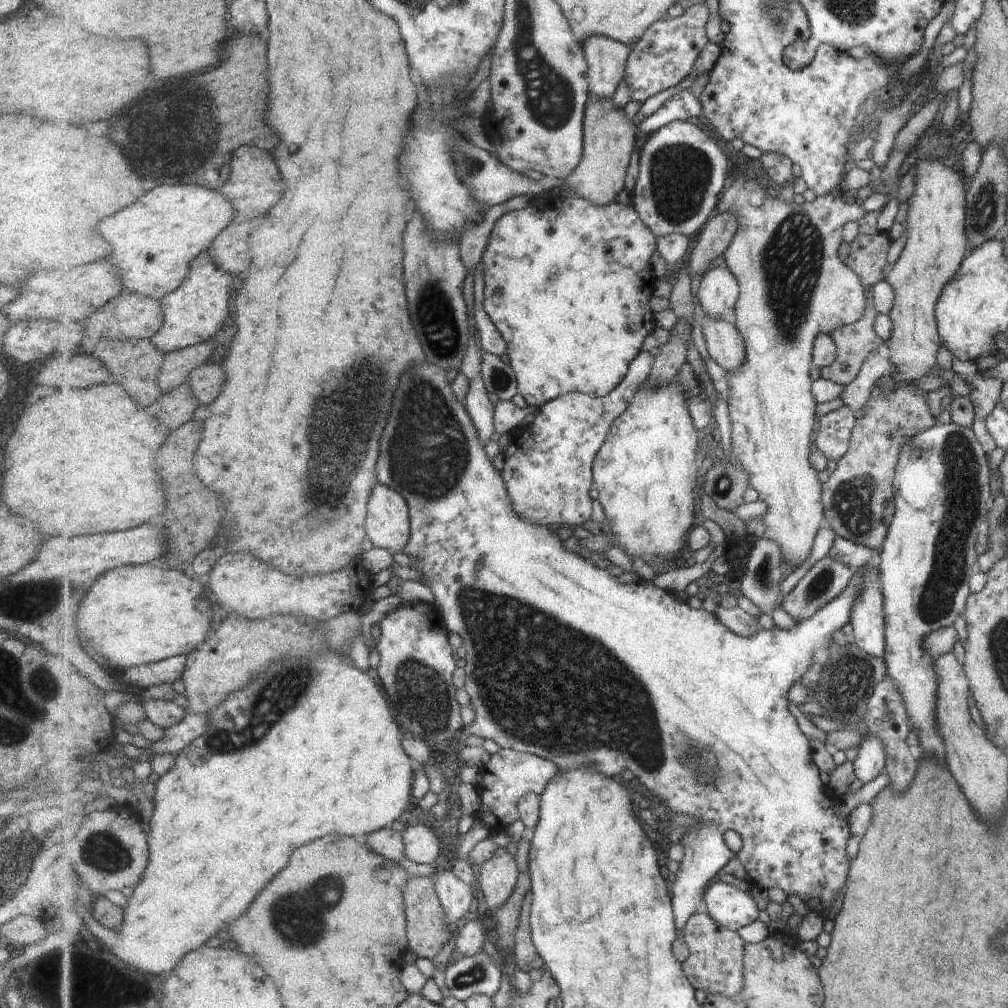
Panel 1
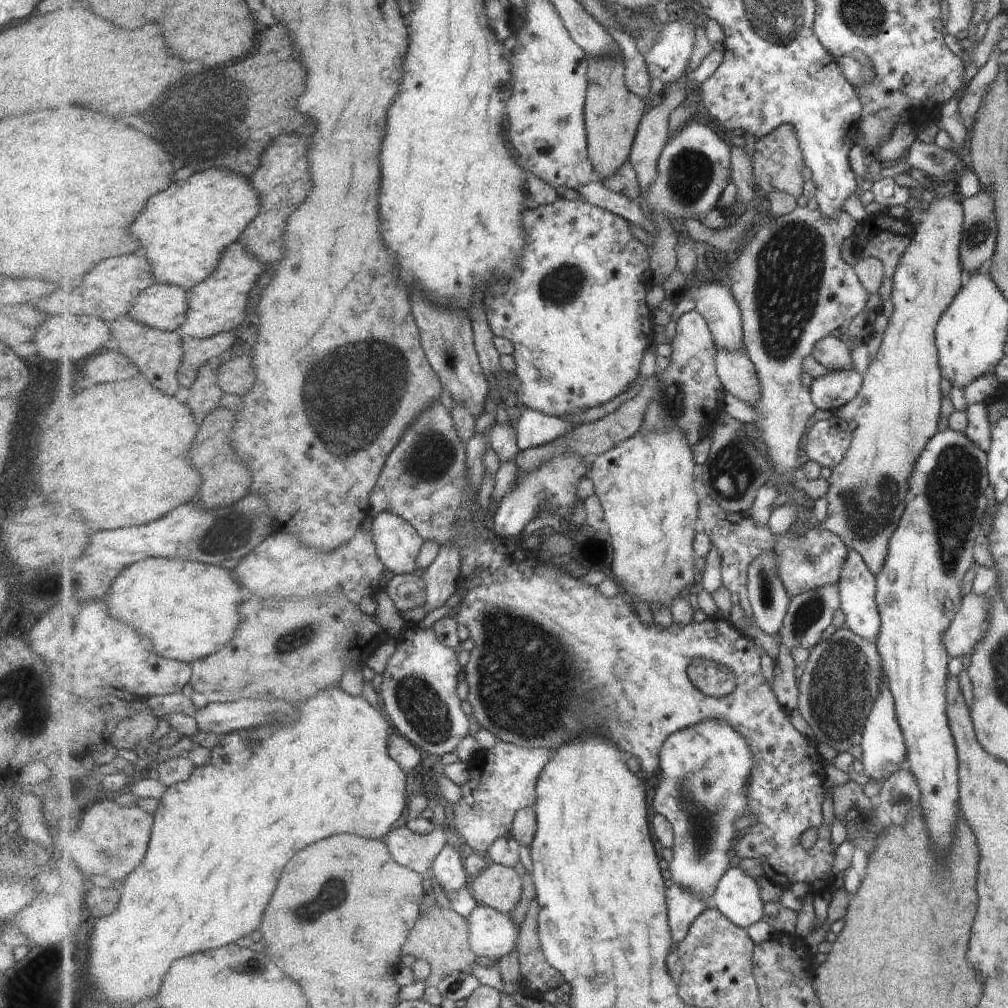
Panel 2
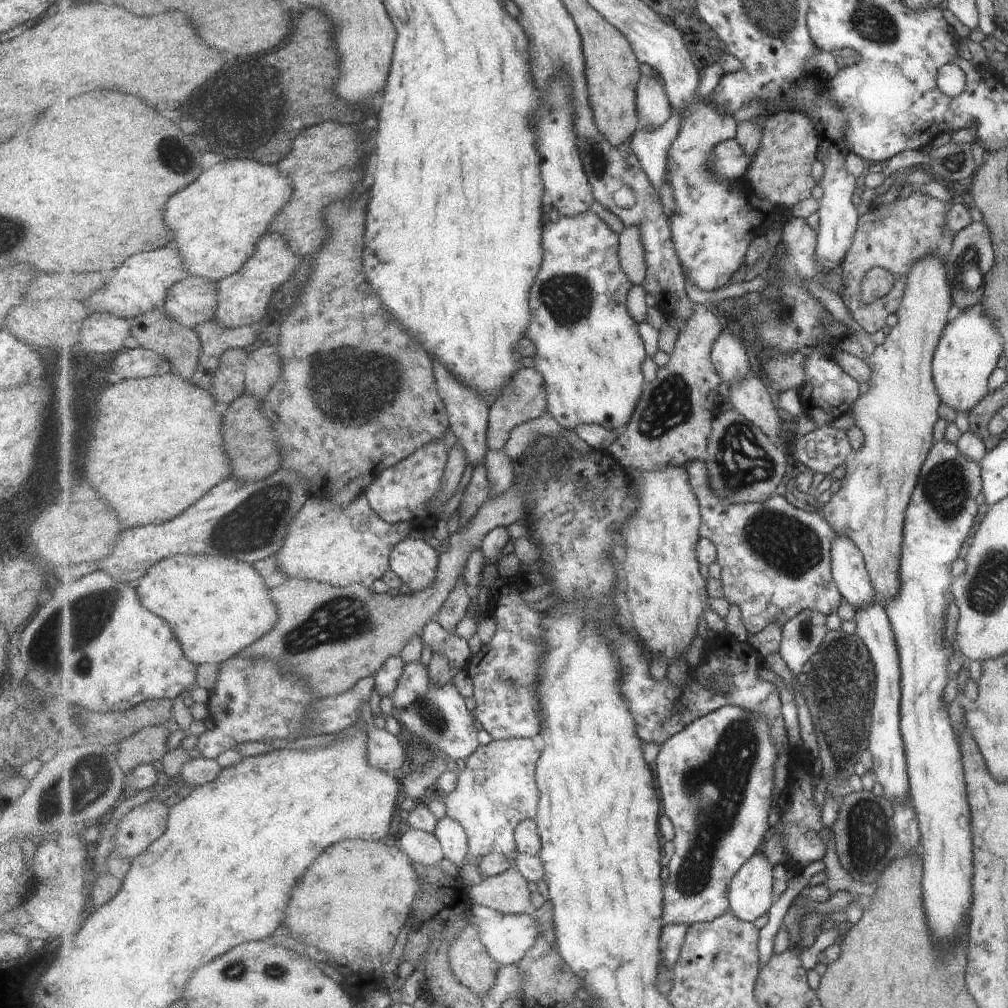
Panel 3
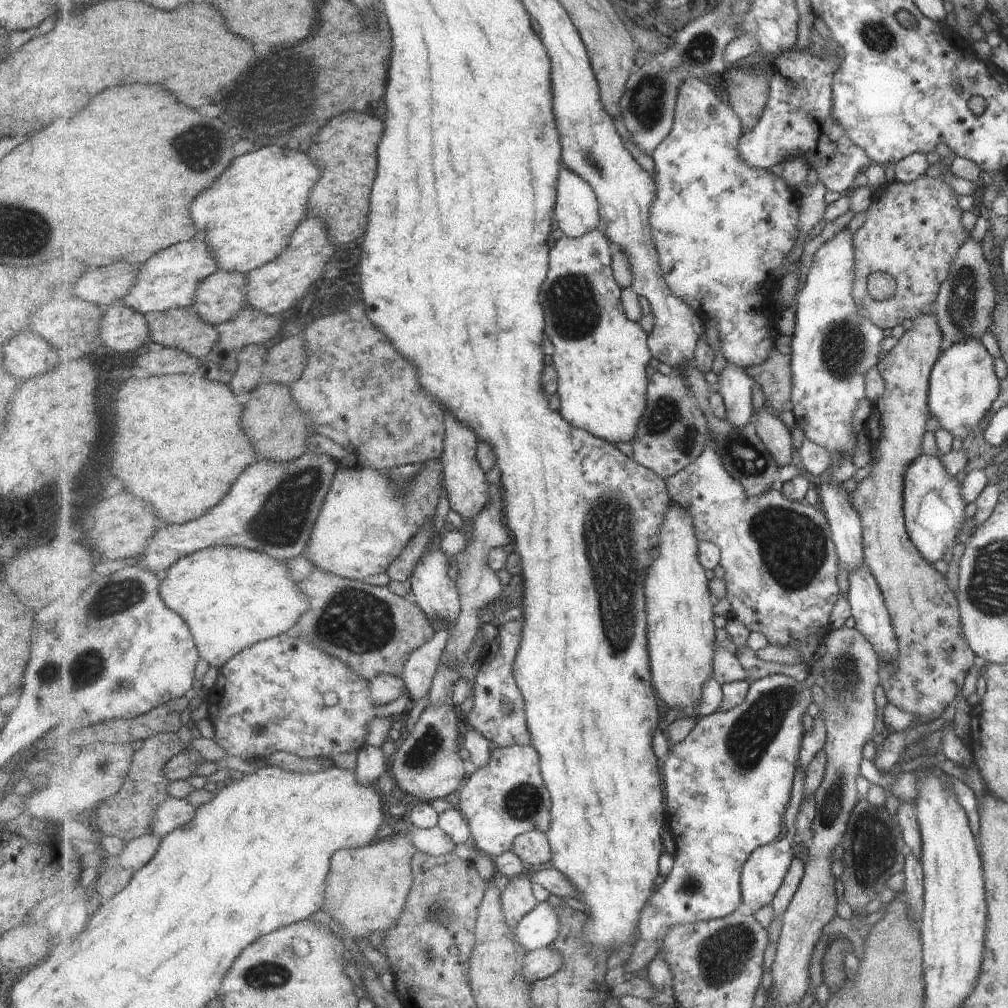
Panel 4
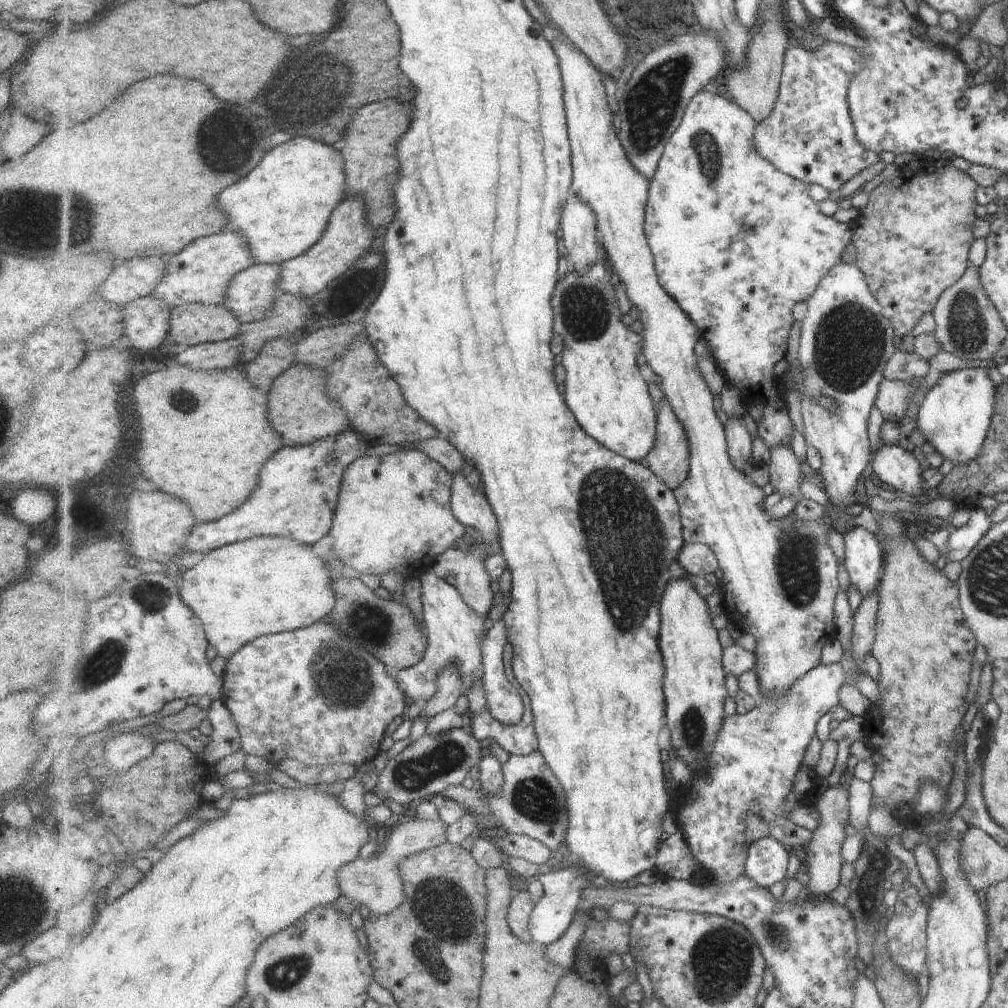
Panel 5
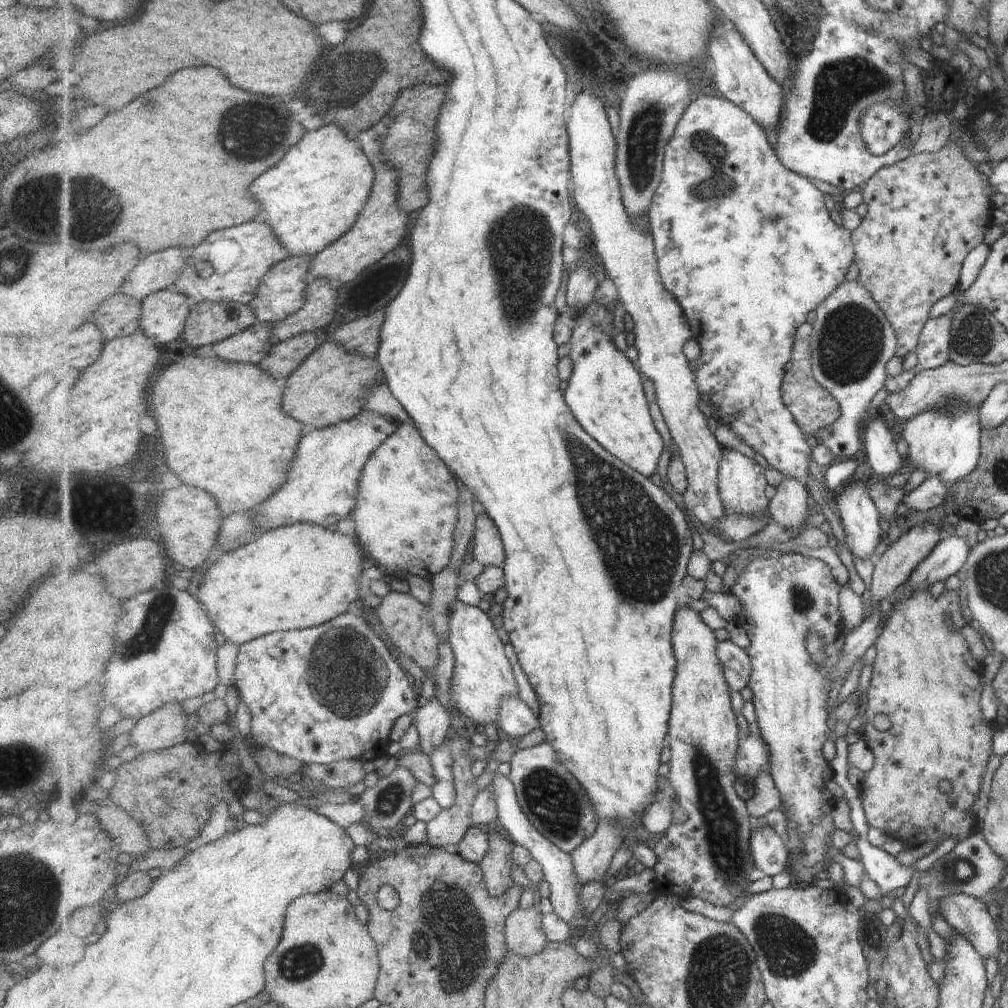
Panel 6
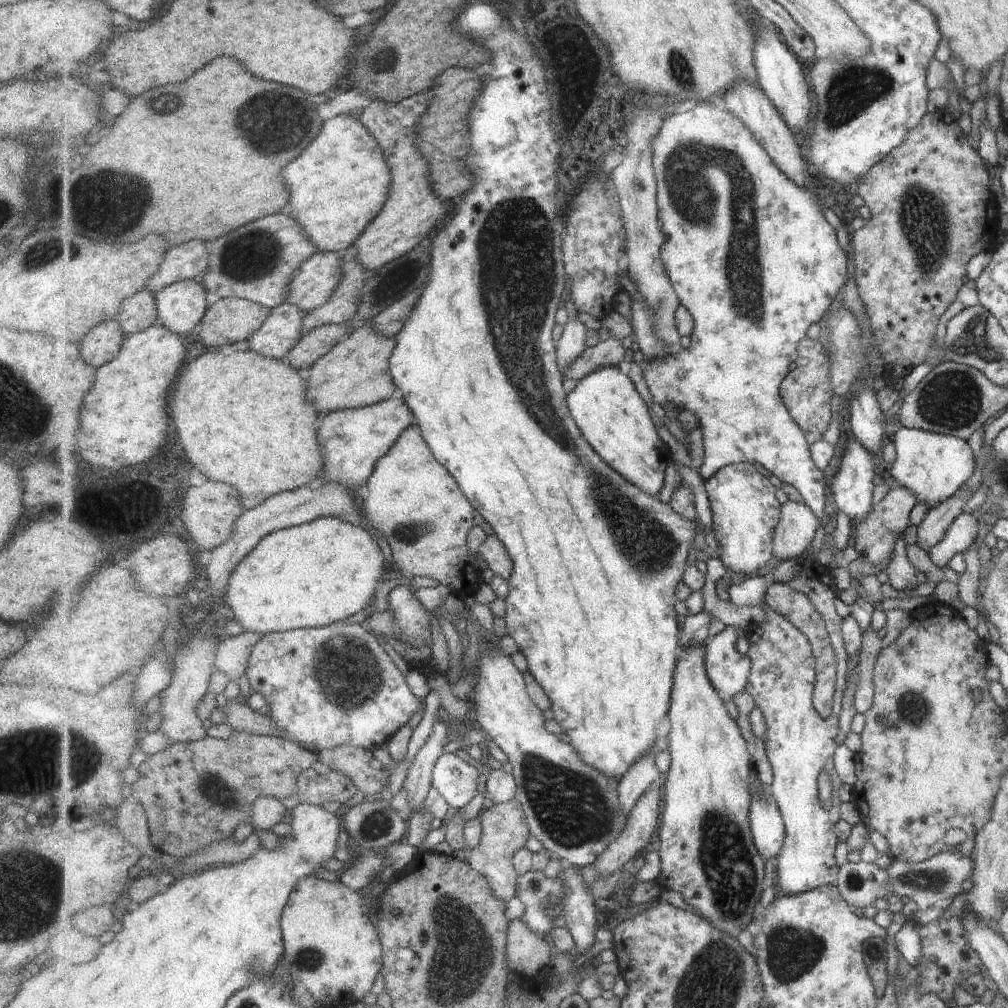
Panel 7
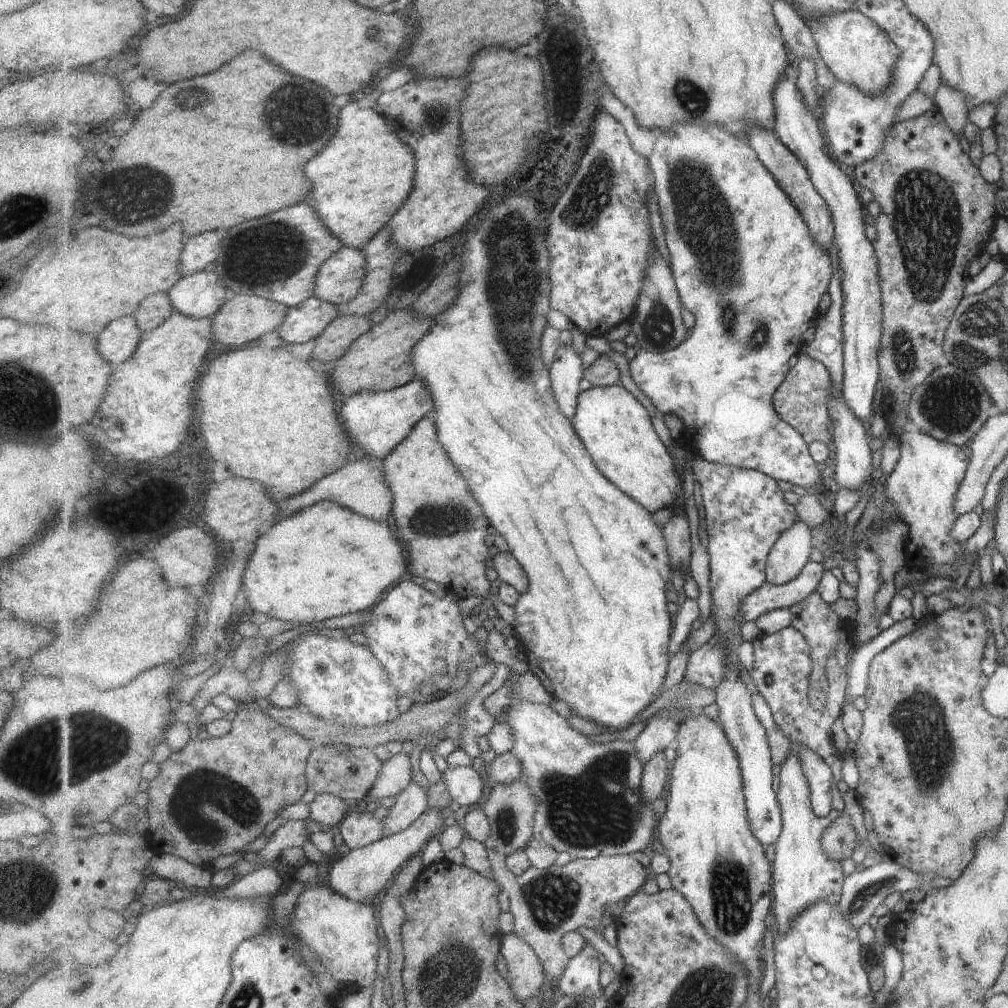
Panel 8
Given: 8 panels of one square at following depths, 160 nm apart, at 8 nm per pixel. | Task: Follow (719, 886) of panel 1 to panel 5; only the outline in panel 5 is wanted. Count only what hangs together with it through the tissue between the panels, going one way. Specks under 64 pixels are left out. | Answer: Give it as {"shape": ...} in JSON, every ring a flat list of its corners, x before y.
{"shape":[[767,836,753,843,746,858,746,872,763,888,784,882,789,870,789,851,775,838]]}

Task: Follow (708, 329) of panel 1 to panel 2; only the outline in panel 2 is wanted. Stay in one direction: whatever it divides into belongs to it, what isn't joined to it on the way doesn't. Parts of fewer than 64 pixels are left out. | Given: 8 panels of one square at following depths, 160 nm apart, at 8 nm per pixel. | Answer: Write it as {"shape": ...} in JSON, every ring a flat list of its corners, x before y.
{"shape":[[745,348,740,351,724,351,718,349,716,356,718,376,727,393,731,393,748,407,755,407,762,397,756,366]]}

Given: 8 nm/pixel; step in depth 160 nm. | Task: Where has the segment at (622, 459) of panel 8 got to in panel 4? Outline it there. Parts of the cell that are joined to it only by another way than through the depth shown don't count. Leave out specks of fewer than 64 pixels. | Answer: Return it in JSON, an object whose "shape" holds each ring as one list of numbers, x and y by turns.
{"shape":[[597,229,578,239,562,236,551,248,551,272,543,284,541,300,547,316,547,336,557,348,552,360,560,378,557,393,563,418,578,429,611,443,631,444,647,412,650,382,647,366,654,356,648,344,649,334,641,325,625,316,621,302,623,287,615,280,613,270,614,248,605,233]]}

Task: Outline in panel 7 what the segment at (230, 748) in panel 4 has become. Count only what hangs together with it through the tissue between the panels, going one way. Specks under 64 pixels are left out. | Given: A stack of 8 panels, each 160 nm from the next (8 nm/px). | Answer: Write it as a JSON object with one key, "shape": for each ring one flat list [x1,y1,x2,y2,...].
{"shape":[[335,623,325,627,268,633,255,646,246,675,250,687,269,702,270,716,284,731,285,740,318,754,341,746,372,752,387,746,421,708,421,700,409,690,405,677,391,656,381,648,378,635,362,624]]}

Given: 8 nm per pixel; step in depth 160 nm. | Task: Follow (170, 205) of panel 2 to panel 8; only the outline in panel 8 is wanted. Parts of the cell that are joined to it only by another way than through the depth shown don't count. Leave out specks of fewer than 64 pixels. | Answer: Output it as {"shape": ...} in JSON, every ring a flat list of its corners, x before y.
{"shape":[[356,97,341,108,339,128,325,150,303,170,313,182,311,204,344,247,361,249,378,236,414,192,415,156,391,125,373,109,359,108]]}

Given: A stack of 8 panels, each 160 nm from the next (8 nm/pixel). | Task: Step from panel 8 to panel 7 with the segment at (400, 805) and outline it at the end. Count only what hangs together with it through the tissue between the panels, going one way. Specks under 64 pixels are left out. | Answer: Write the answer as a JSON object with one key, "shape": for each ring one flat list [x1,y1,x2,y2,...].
{"shape":[[437,722,433,725,433,732,429,740,420,748,411,763,403,782,409,802,413,806,412,813,421,810,421,804,429,795,432,788,432,775,439,758,445,754,447,735,450,734,448,725]]}

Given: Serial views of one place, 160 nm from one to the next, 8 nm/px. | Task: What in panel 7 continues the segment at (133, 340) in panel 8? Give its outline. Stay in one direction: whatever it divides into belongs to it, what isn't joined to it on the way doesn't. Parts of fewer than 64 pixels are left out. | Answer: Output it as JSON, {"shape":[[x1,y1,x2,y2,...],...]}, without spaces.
{"shape":[[115,320,103,322,85,336,81,344,83,358,91,366,103,366,119,356,123,348,123,340,125,340,125,334]]}

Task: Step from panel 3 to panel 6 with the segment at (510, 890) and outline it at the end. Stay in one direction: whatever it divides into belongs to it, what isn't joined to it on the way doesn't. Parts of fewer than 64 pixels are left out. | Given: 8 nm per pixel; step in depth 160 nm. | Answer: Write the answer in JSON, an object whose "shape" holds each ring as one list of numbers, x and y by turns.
{"shape":[[536,904,531,908,519,908,506,920,506,941,512,953,522,957,541,954,550,940,543,928,543,915]]}

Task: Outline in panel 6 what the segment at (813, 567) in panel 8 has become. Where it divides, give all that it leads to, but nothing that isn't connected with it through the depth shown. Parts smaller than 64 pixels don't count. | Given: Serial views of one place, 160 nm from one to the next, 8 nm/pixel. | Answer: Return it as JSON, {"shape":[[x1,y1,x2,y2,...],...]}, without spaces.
{"shape":[[731,639,718,642,718,657,731,690,741,692,748,686,753,667,746,649,737,646]]}

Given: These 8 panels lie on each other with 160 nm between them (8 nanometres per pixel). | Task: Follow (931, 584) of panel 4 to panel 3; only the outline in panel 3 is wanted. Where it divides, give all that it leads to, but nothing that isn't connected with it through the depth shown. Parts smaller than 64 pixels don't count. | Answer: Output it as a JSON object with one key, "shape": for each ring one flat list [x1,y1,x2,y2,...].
{"shape":[[926,255,911,267,906,278,905,295,901,306,895,312,897,324,891,327,880,345,875,345,866,365,870,370,868,390,854,400,849,414,855,418,855,426,863,434,863,442,854,451,845,468,841,487,822,508,821,516,834,528,854,541,863,560,870,584,874,589,874,602,883,606,899,593,899,555,902,526,907,502,923,461,932,445,932,428,937,422,937,406,940,403,931,374,931,361,943,327,947,324,947,311,951,306,949,287,944,273,943,257]]}

